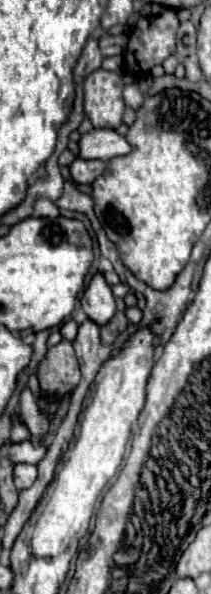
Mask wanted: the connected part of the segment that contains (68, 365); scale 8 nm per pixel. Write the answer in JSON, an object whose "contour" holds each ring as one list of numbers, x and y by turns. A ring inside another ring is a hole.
{"contour":[[61,340,61,344,49,348,47,358,39,364,39,384,47,396,65,398,77,384,81,372,75,358,73,344]]}

